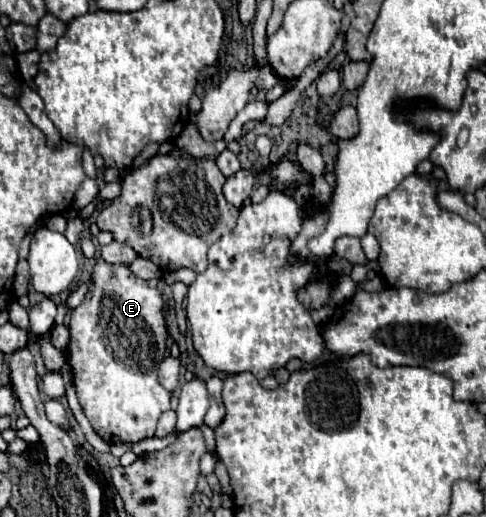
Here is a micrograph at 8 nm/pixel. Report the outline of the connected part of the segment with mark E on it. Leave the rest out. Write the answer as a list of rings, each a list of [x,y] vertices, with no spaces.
[[[96,258],[96,264],[94,264],[94,270],[92,270],[92,288],[86,292],[82,304],[78,308],[72,310],[72,318],[70,318],[70,368],[72,368],[72,380],[74,380],[74,386],[76,386],[76,396],[78,396],[78,402],[86,414],[86,418],[90,420],[92,428],[96,430],[96,434],[108,442],[110,446],[112,444],[136,444],[144,438],[152,438],[154,432],[156,432],[156,424],[158,424],[158,418],[164,410],[170,410],[170,392],[166,388],[162,388],[158,384],[158,364],[164,360],[166,356],[166,340],[168,340],[168,328],[166,328],[166,320],[164,320],[164,296],[158,288],[152,288],[148,286],[146,280],[138,278],[132,274],[130,266],[126,264],[110,264],[102,258]]]

